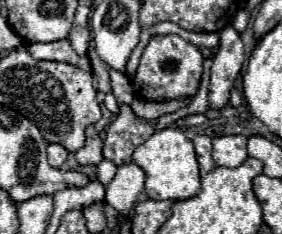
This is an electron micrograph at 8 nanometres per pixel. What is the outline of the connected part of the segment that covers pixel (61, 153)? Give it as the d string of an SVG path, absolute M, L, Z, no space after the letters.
M48 144L48 162L54 168L60 168L68 158L68 150L62 144Z

